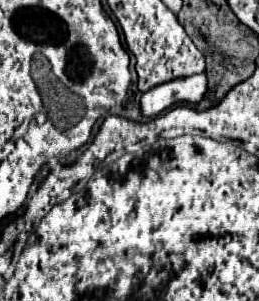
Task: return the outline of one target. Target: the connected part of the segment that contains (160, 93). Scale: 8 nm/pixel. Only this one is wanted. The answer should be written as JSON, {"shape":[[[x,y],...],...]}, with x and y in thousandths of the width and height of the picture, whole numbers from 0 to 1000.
{"shape":[[[792,243],[730,249],[730,262],[668,262],[653,276],[622,276],[606,289],[575,296],[568,309],[552,309],[544,369],[560,389],[591,389],[699,336],[761,342],[761,336],[776,336],[792,302],[799,302]]]}

